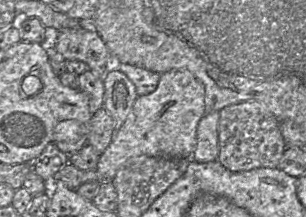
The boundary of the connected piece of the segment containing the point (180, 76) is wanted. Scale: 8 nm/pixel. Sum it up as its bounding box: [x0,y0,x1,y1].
[95,70,207,182]

